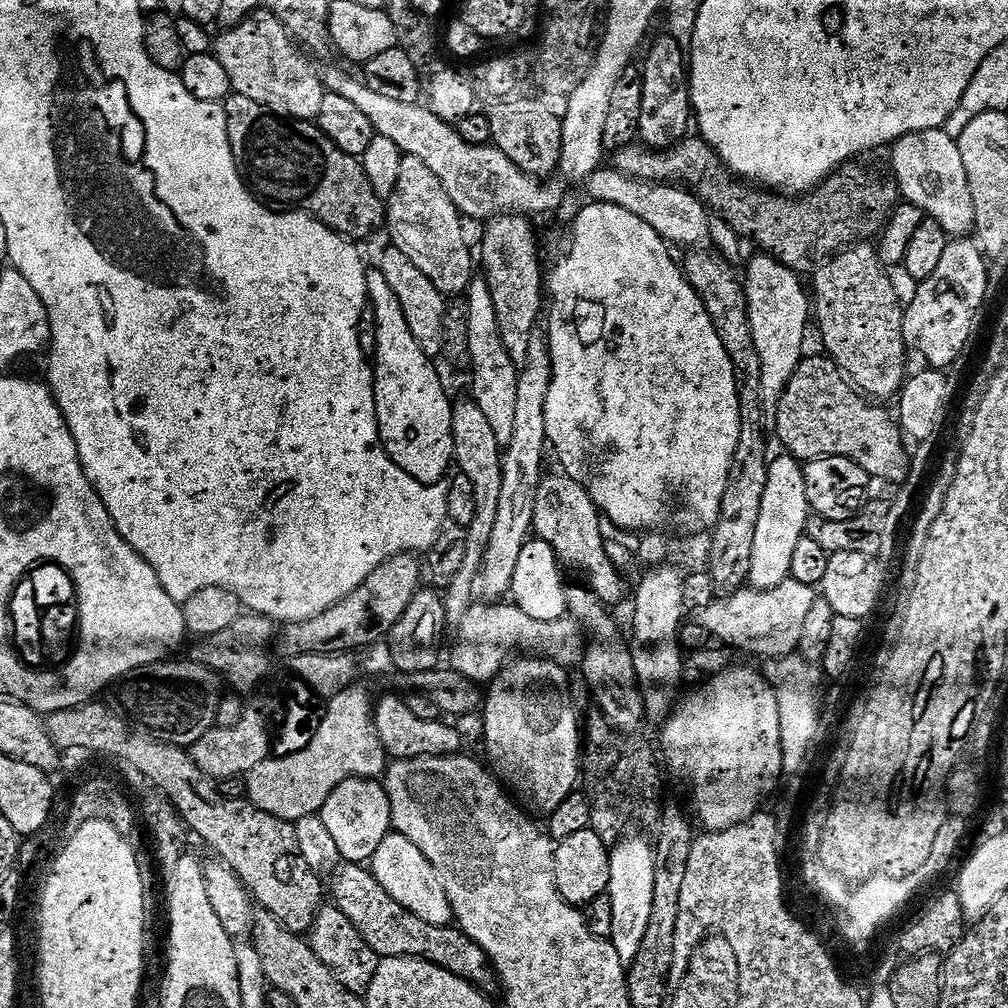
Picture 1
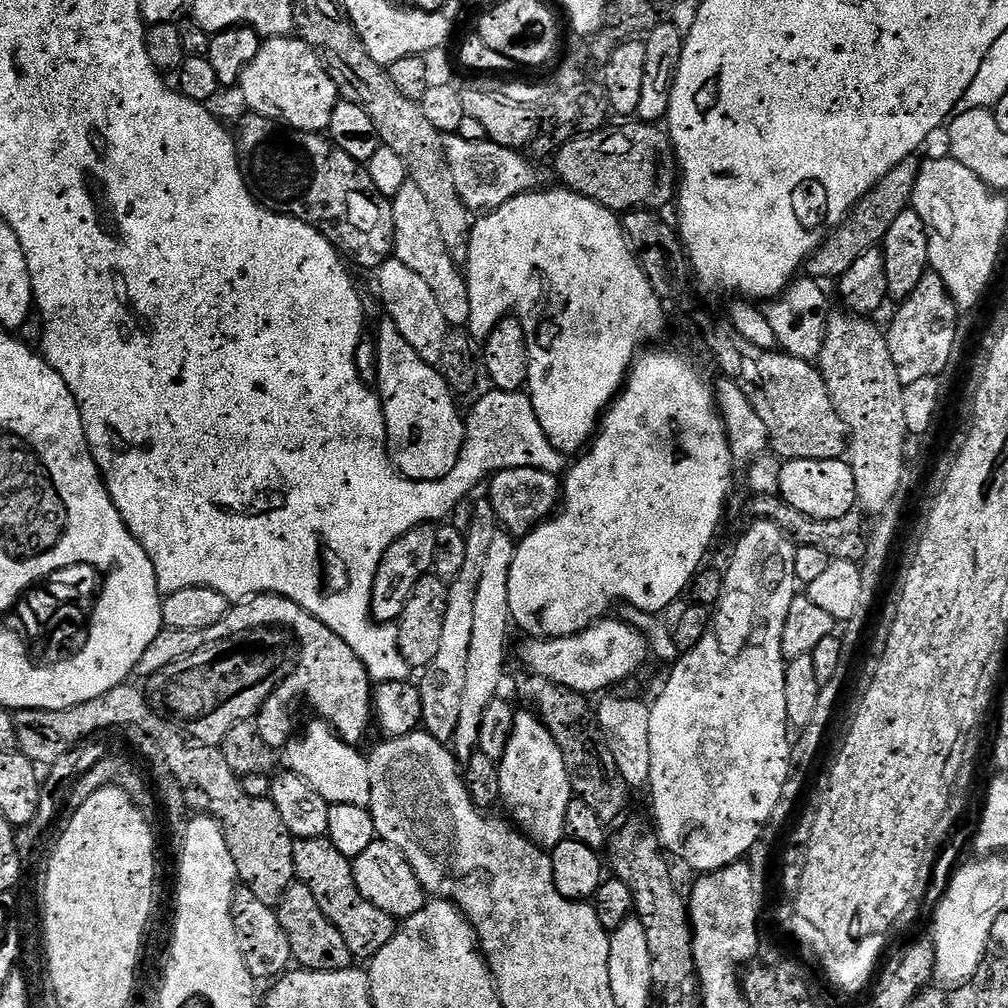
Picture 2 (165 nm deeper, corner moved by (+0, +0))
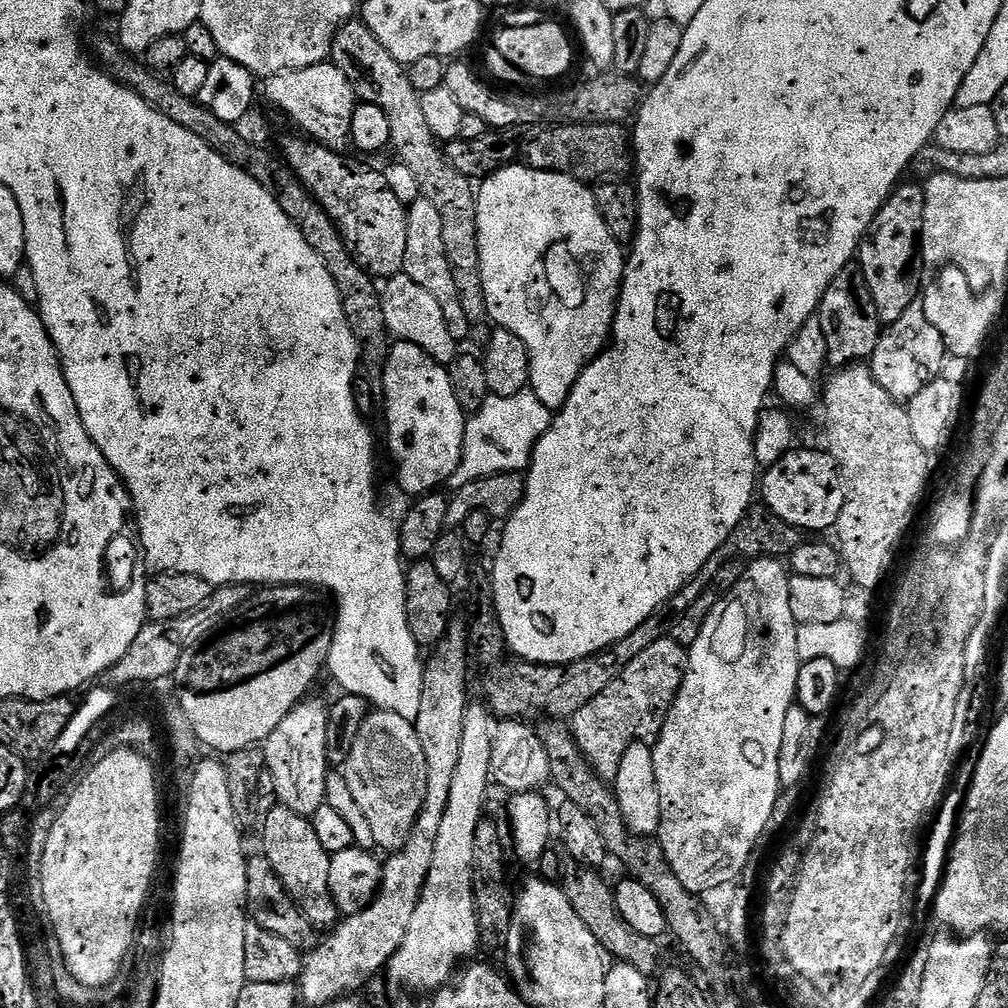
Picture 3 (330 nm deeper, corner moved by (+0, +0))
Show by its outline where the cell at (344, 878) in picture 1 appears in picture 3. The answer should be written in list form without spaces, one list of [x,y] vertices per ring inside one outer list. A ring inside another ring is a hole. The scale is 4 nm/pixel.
[[[273,806],[267,809],[262,820],[264,828],[264,848],[262,854],[270,862],[274,874],[286,886],[288,896],[304,911],[306,918],[317,930],[331,930],[336,927],[342,914],[336,909],[334,898],[330,894],[330,862],[329,852],[322,850],[322,842],[318,842],[318,834],[314,834],[314,826],[307,816],[294,814],[294,810]]]

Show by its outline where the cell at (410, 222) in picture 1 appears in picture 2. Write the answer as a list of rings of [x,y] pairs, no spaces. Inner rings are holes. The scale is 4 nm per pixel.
[[[409,179],[402,186],[402,190],[398,190],[398,194],[391,197],[391,202],[394,214],[395,259],[406,262],[406,266],[410,266],[414,274],[420,275],[426,281],[426,286],[430,286],[430,291],[438,301],[448,325],[456,330],[463,329],[470,318],[468,281],[461,265],[450,258],[446,242],[442,242],[438,221],[434,219],[434,206],[430,206],[430,201],[426,198],[426,194],[422,194],[421,187]]]

